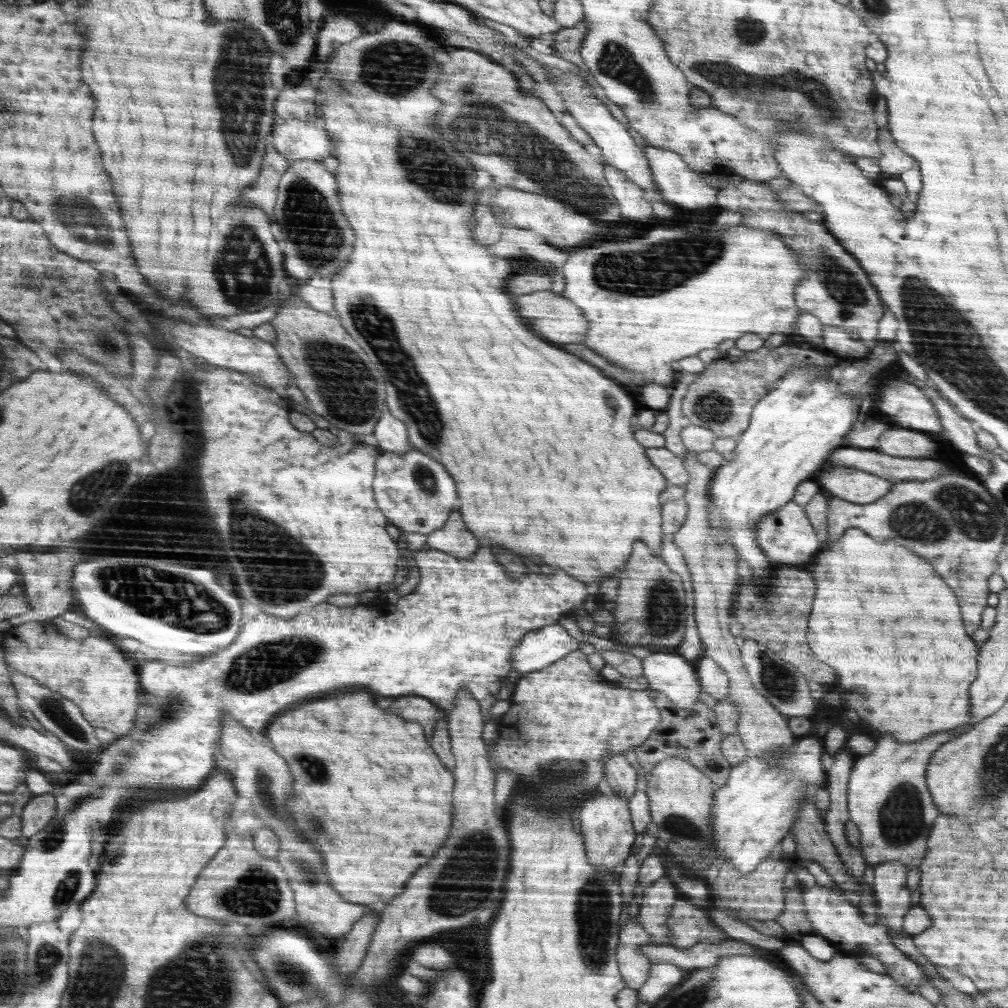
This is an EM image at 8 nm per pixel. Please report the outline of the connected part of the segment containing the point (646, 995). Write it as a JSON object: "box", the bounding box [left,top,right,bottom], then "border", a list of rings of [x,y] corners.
{"box":[638,962,691,1006],"border":[[[670,962],[656,963],[651,968],[650,978],[638,990],[638,1001],[646,1001],[654,1006],[665,994],[680,985],[688,974],[691,971]]]}

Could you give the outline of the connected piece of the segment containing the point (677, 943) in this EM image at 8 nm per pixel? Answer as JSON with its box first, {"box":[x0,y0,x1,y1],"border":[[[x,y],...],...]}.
{"box":[666,894,729,949],"border":[[[683,894],[676,896],[672,912],[666,920],[671,931],[670,946],[684,949],[704,942],[719,944],[729,939],[722,928],[714,924],[706,906],[694,906],[686,900],[691,899],[684,898]]]}

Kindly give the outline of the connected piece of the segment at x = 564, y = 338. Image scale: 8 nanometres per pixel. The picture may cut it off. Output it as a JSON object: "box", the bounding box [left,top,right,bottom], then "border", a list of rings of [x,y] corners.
{"box":[516,290,588,344],"border":[[[550,290],[522,294],[516,298],[516,304],[520,304],[520,316],[524,316],[544,340],[568,344],[584,338],[588,328],[586,318],[576,308],[578,305],[562,298],[561,294],[552,294]]]}

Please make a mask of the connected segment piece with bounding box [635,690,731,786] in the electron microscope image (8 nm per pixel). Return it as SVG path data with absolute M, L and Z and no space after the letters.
M656 690L655 695L655 704L658 705L662 718L654 734L646 743L635 749L636 758L642 770L648 774L659 762L678 757L695 765L716 784L724 786L730 774L731 764L721 752L722 732L718 728L714 709L706 706L702 700L698 700L692 710L684 710L684 708L678 708L663 692Z

